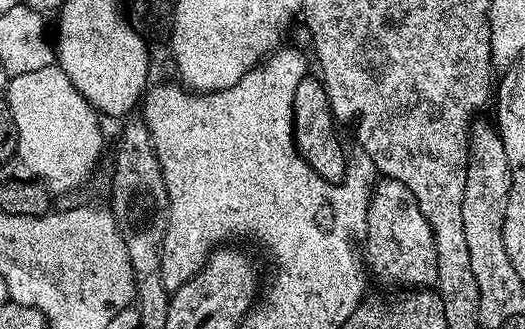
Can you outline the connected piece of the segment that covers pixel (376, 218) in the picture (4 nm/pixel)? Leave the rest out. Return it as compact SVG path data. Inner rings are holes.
M385 177L375 182L366 214L365 241L366 263L380 282L395 283L398 289L426 289L437 284L434 231L408 185Z

